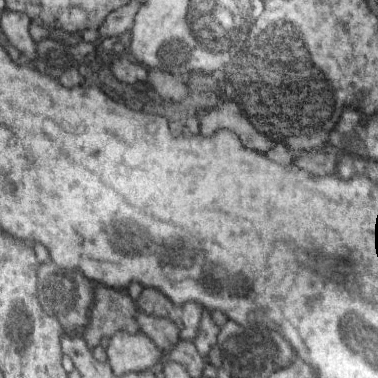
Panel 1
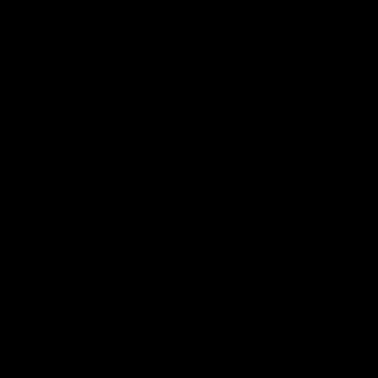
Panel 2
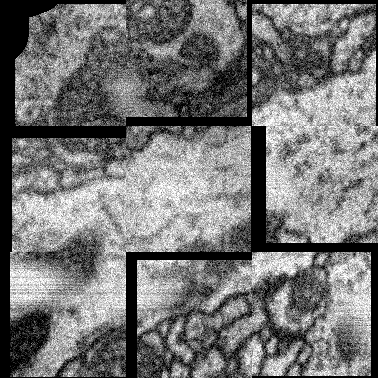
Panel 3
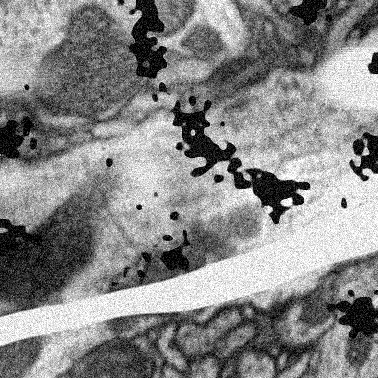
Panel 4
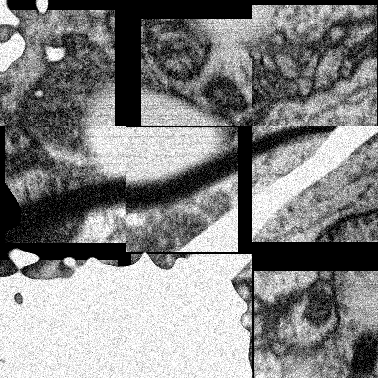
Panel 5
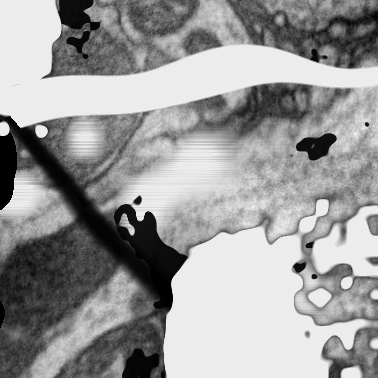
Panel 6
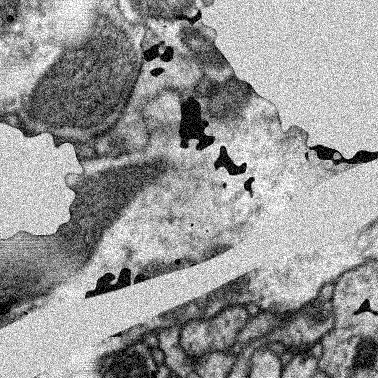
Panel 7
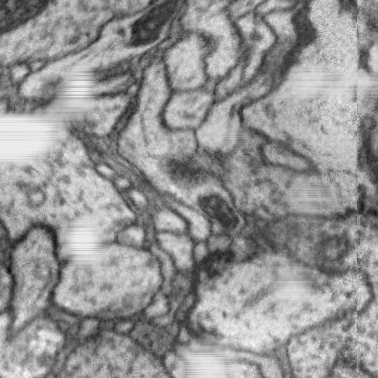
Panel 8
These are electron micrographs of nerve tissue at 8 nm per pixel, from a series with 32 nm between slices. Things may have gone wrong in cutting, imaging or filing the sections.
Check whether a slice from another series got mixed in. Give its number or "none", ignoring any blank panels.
8

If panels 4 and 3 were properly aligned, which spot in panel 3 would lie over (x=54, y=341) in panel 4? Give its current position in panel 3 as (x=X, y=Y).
(x=60, y=326)

